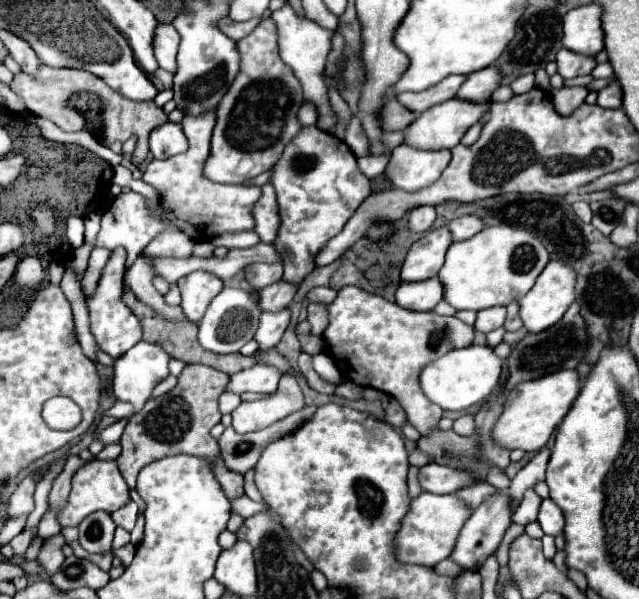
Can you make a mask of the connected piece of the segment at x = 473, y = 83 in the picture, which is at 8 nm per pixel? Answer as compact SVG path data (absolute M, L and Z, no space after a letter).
M488 66L484 70L478 70L478 72L470 74L456 96L466 98L470 102L488 102L492 92L500 86L500 82L502 82L500 68Z

